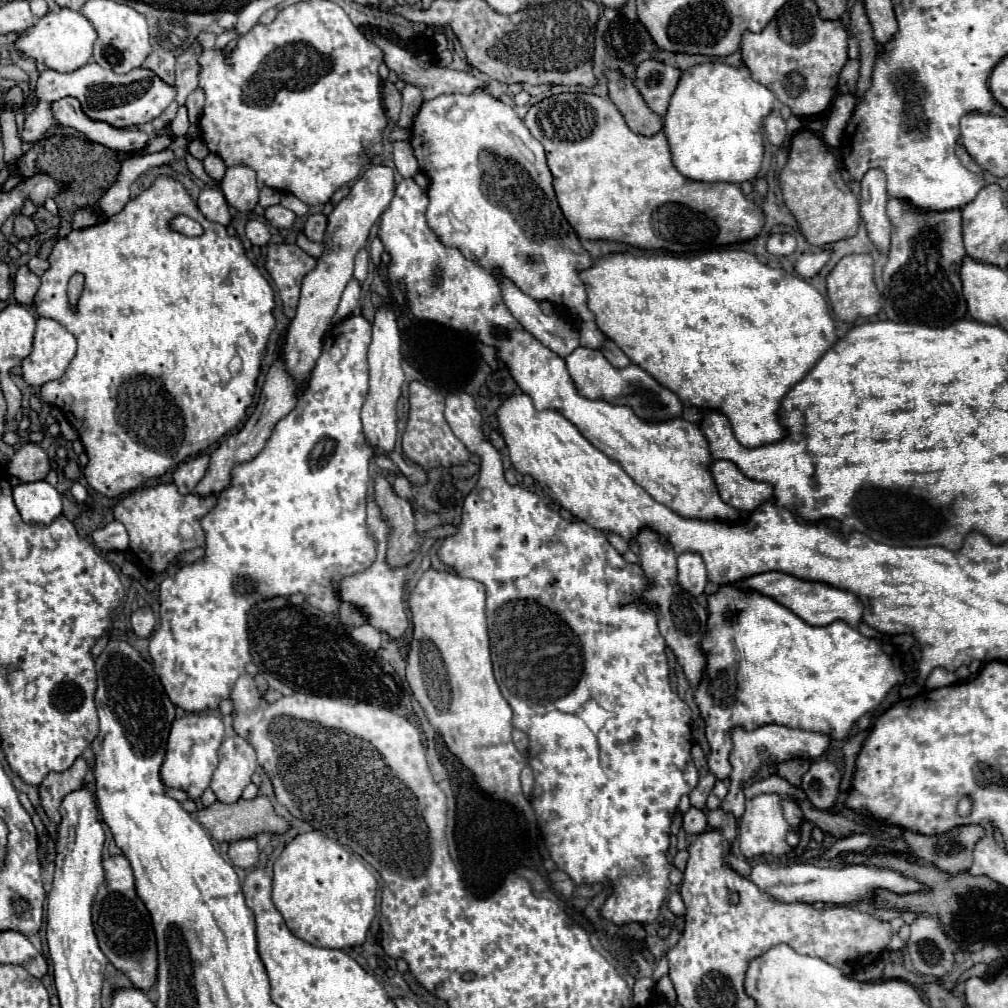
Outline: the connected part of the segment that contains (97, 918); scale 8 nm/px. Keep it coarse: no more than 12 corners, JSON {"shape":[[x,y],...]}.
{"shape":[[125,856],[103,860],[99,948],[139,990],[157,978],[149,912]]}

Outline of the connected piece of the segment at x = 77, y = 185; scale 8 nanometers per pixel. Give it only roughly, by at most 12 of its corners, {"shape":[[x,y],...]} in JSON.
{"shape":[[61,134],[19,158],[19,176],[51,174],[61,226],[95,206],[119,160]]}

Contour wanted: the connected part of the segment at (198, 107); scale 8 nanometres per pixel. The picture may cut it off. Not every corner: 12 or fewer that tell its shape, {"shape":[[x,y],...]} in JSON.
{"shape":[[195,88],[187,96],[191,124],[199,124],[203,112],[203,90]]}

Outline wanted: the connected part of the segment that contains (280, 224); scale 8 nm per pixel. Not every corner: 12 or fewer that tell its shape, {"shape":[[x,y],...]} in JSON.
{"shape":[[281,204],[269,206],[265,218],[275,228],[289,228],[295,214]]}

